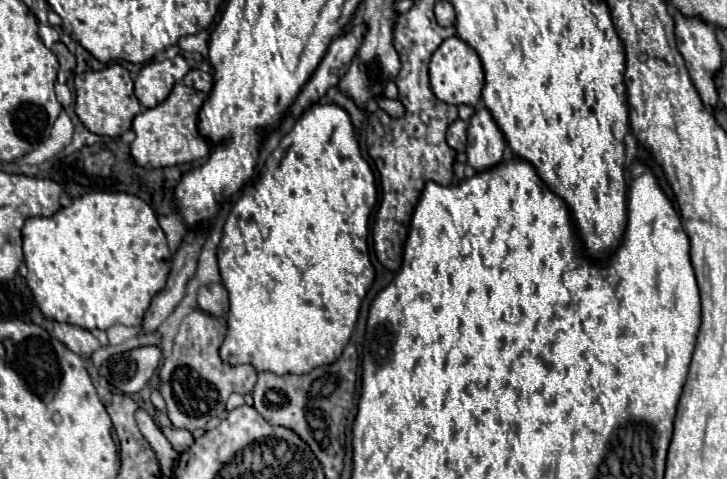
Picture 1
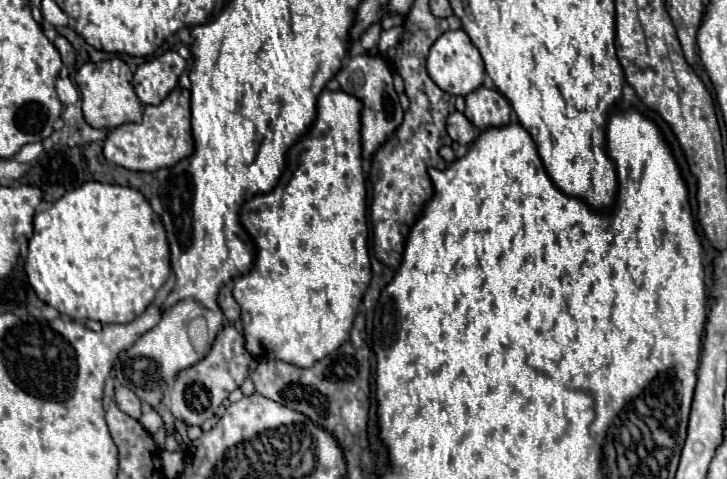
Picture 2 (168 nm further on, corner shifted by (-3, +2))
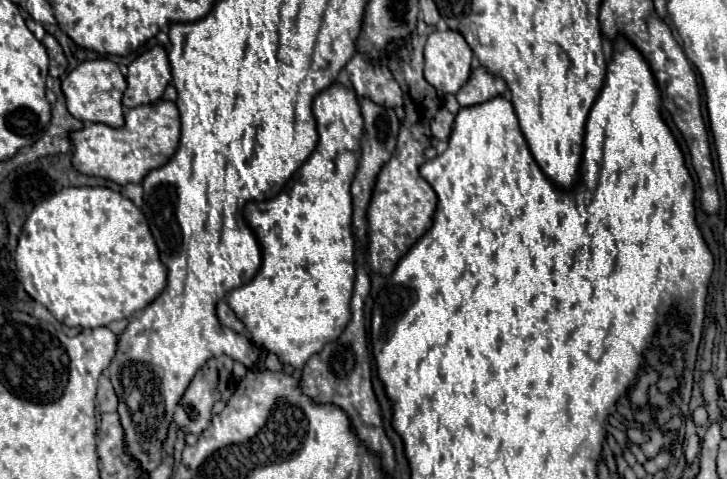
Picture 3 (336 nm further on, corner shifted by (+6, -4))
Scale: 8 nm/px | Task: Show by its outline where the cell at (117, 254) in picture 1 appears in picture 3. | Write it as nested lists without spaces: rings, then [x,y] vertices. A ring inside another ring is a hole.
[[[66,187],[58,193],[54,193],[50,199],[42,201],[40,205],[36,205],[36,209],[32,209],[32,213],[28,215],[24,227],[22,227],[22,233],[18,237],[18,247],[16,247],[16,253],[14,253],[14,261],[16,261],[16,267],[18,267],[18,279],[22,281],[26,293],[42,303],[60,323],[68,325],[68,327],[104,327],[112,321],[120,321],[120,319],[128,319],[132,317],[134,313],[142,311],[144,307],[148,307],[162,291],[164,291],[164,281],[166,281],[166,269],[160,261],[160,255],[158,255],[158,247],[152,239],[152,233],[148,229],[148,223],[146,223],[146,217],[144,213],[126,197],[122,197],[120,193],[108,189],[108,187]]]

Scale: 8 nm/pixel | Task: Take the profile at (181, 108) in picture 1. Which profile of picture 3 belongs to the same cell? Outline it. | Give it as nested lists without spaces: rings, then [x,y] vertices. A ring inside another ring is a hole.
[[[156,101],[152,105],[132,107],[124,117],[124,127],[112,129],[104,123],[92,123],[80,131],[68,133],[70,143],[74,145],[72,167],[78,173],[100,175],[118,185],[140,183],[144,175],[160,165],[164,165],[178,147],[180,139],[180,115],[172,101]]]

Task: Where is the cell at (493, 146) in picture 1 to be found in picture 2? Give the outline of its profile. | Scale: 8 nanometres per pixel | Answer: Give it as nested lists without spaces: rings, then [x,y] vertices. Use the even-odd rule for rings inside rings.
[[[481,87],[465,97],[467,109],[465,117],[473,123],[477,131],[487,131],[491,127],[505,127],[511,121],[511,107],[503,95],[495,89]]]

